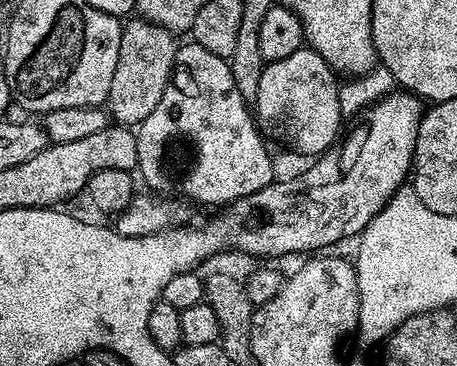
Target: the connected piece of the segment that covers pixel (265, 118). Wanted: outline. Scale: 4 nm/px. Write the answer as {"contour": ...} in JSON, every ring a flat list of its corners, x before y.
{"contour":[[307,46,289,54,287,58,278,58,278,62,265,64,262,83,258,86,254,101,254,119,269,141,277,140,307,158,315,158,327,152,341,135,340,84,337,73,333,72,320,54]]}

